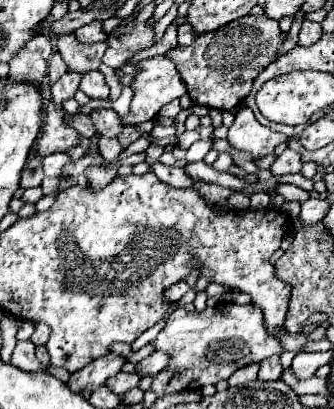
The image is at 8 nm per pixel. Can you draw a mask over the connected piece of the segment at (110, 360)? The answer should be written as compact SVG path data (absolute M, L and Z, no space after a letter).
M108 352L106 356L100 356L96 360L92 360L88 366L84 366L82 370L74 372L74 382L70 382L70 388L74 392L82 392L84 388L96 390L110 376L116 376L124 364L126 364L126 358L124 356L114 354L114 352Z

